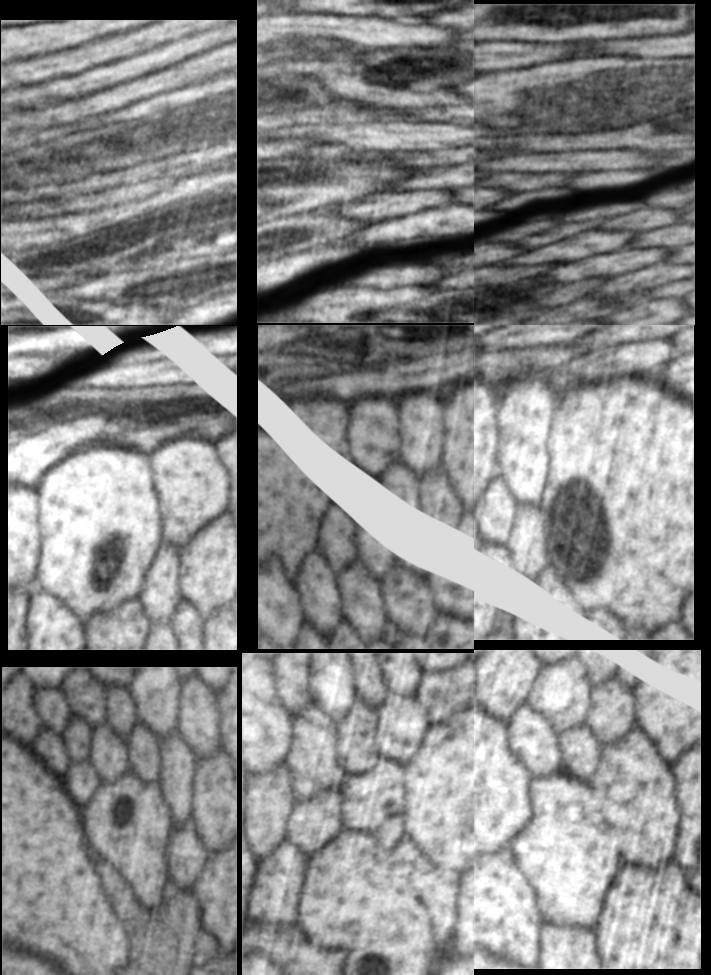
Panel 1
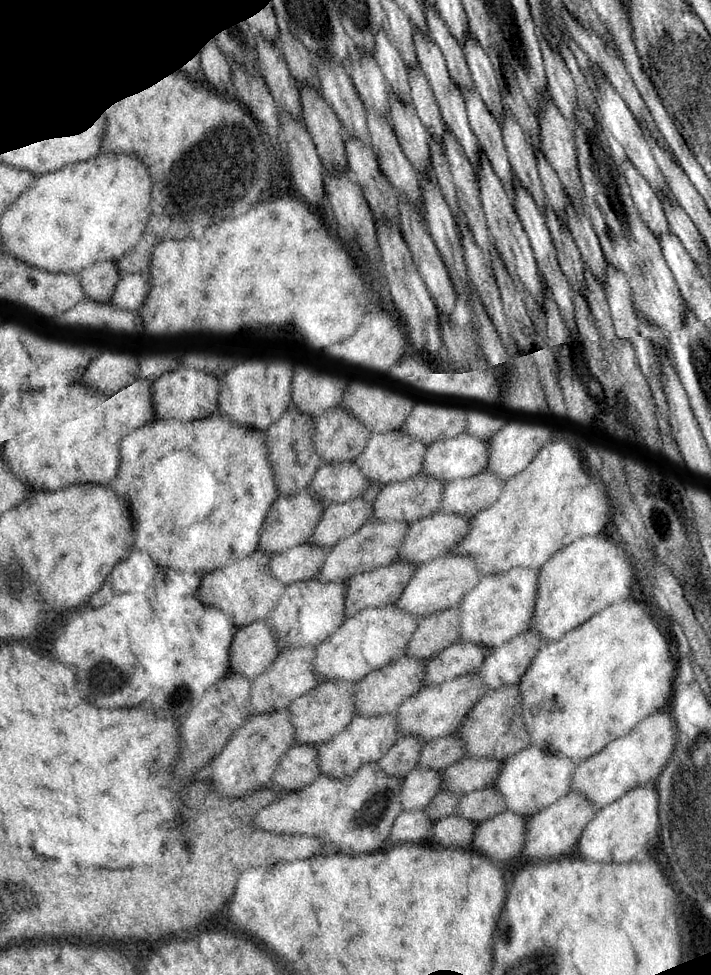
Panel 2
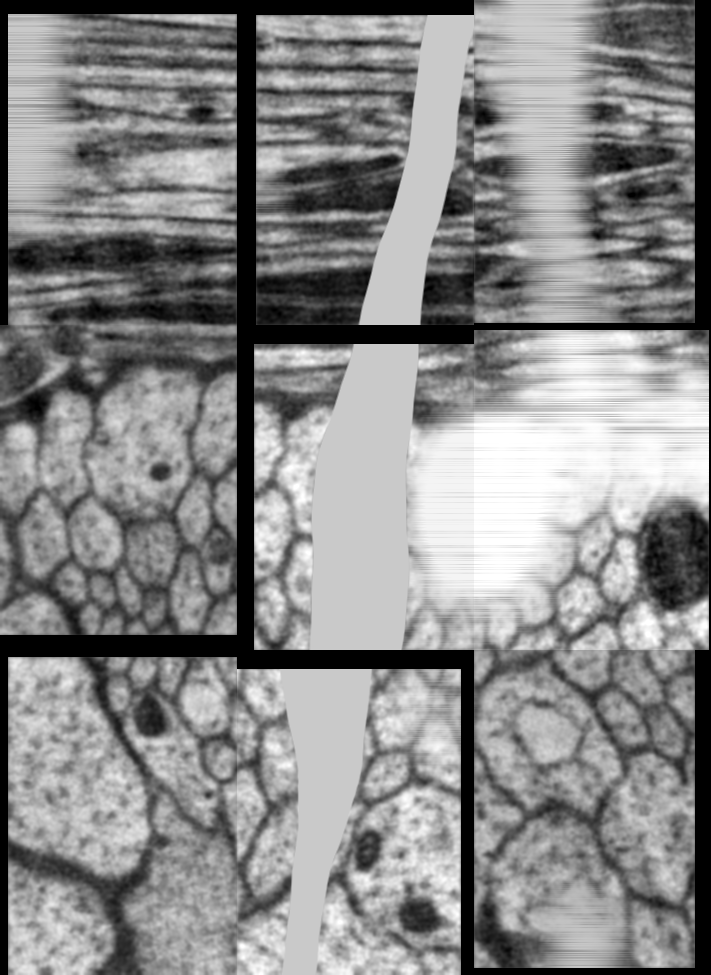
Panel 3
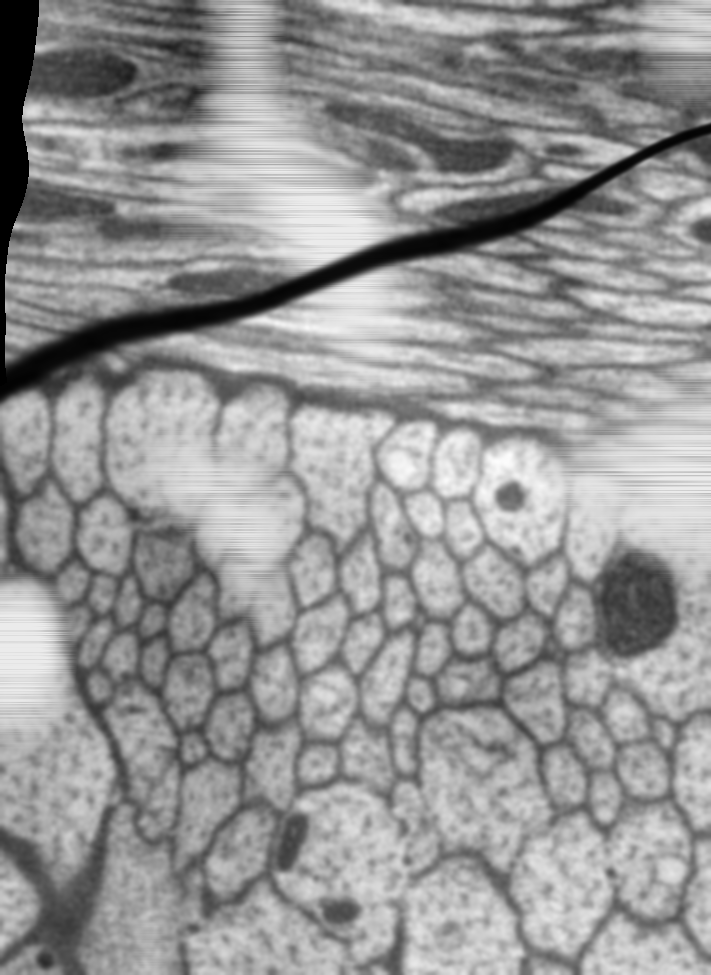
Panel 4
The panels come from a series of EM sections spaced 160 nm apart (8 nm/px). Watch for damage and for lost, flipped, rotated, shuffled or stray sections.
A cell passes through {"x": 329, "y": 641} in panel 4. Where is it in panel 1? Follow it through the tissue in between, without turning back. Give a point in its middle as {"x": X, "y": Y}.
{"x": 290, "y": 672}

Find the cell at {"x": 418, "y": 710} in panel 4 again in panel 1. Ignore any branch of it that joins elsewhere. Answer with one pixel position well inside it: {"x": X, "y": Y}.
{"x": 402, "y": 721}

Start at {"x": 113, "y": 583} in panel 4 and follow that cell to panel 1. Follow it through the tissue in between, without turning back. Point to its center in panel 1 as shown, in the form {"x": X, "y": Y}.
{"x": 54, "y": 711}

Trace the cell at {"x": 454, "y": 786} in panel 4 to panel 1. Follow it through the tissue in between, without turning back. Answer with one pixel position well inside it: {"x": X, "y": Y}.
{"x": 470, "y": 799}

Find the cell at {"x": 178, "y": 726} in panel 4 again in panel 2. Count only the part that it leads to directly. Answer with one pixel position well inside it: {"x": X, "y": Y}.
{"x": 366, "y": 740}

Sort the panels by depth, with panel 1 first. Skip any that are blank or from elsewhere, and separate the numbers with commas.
1, 2, 3, 4

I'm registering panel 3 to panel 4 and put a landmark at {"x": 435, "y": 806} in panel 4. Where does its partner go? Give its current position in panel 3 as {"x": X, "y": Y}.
{"x": 508, "y": 791}

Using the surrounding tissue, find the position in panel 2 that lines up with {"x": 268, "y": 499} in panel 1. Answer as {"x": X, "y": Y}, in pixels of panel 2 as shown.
{"x": 556, "y": 521}

